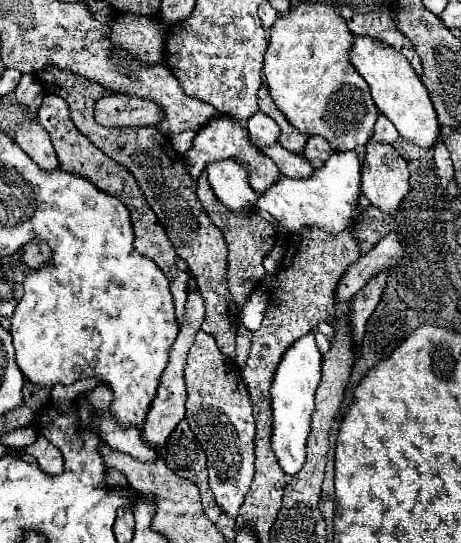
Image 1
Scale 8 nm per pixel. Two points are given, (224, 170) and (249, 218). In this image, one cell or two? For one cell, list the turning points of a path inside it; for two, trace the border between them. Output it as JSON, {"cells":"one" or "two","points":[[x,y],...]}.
{"cells":"two","points":[[205,169],[208,173],[208,182],[216,198],[223,205],[226,205],[230,210],[255,207]]}

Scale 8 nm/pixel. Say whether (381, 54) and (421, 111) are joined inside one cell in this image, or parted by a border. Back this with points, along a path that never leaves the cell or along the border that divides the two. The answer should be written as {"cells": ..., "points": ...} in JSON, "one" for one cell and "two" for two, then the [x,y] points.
{"cells":"one","points":[[398,82]]}

